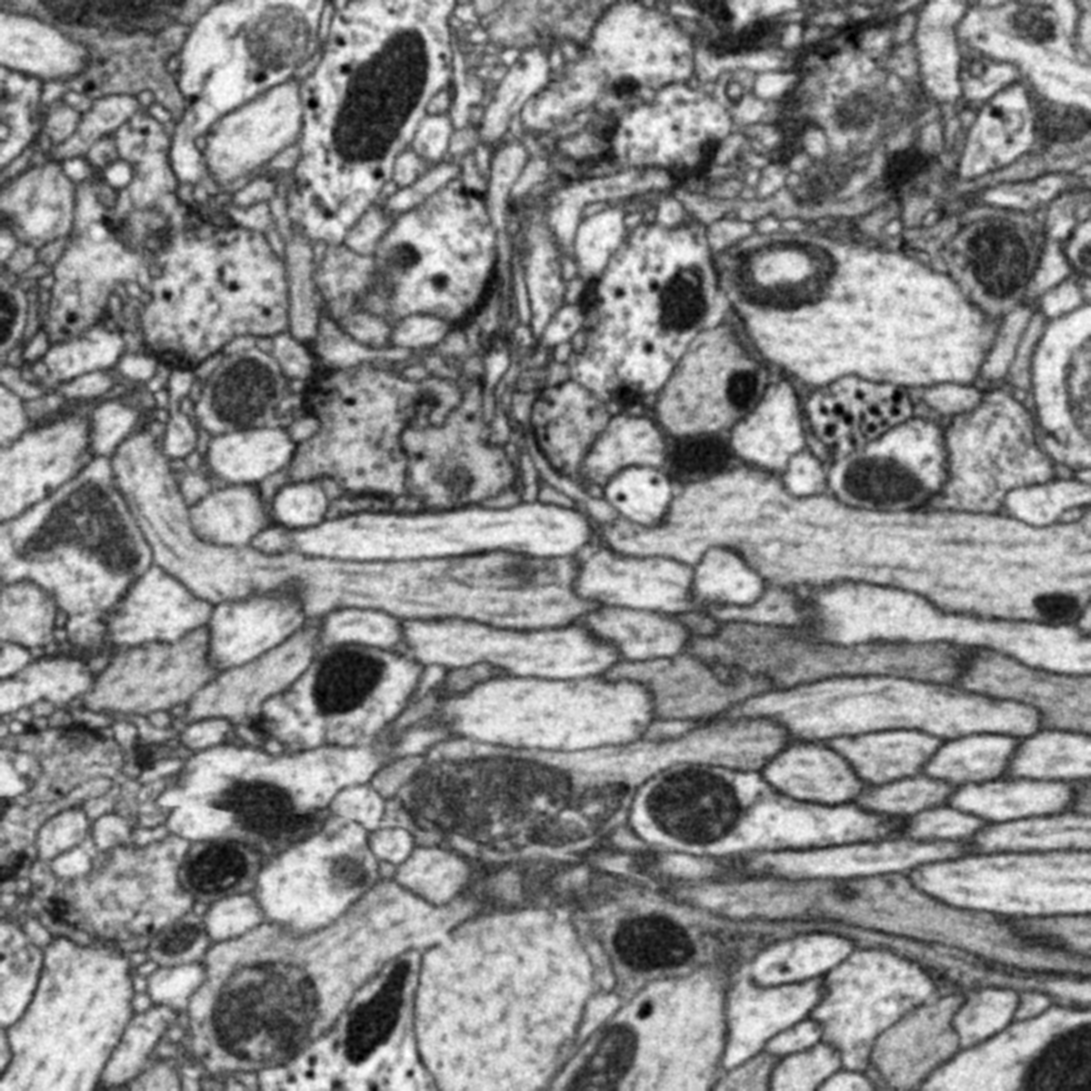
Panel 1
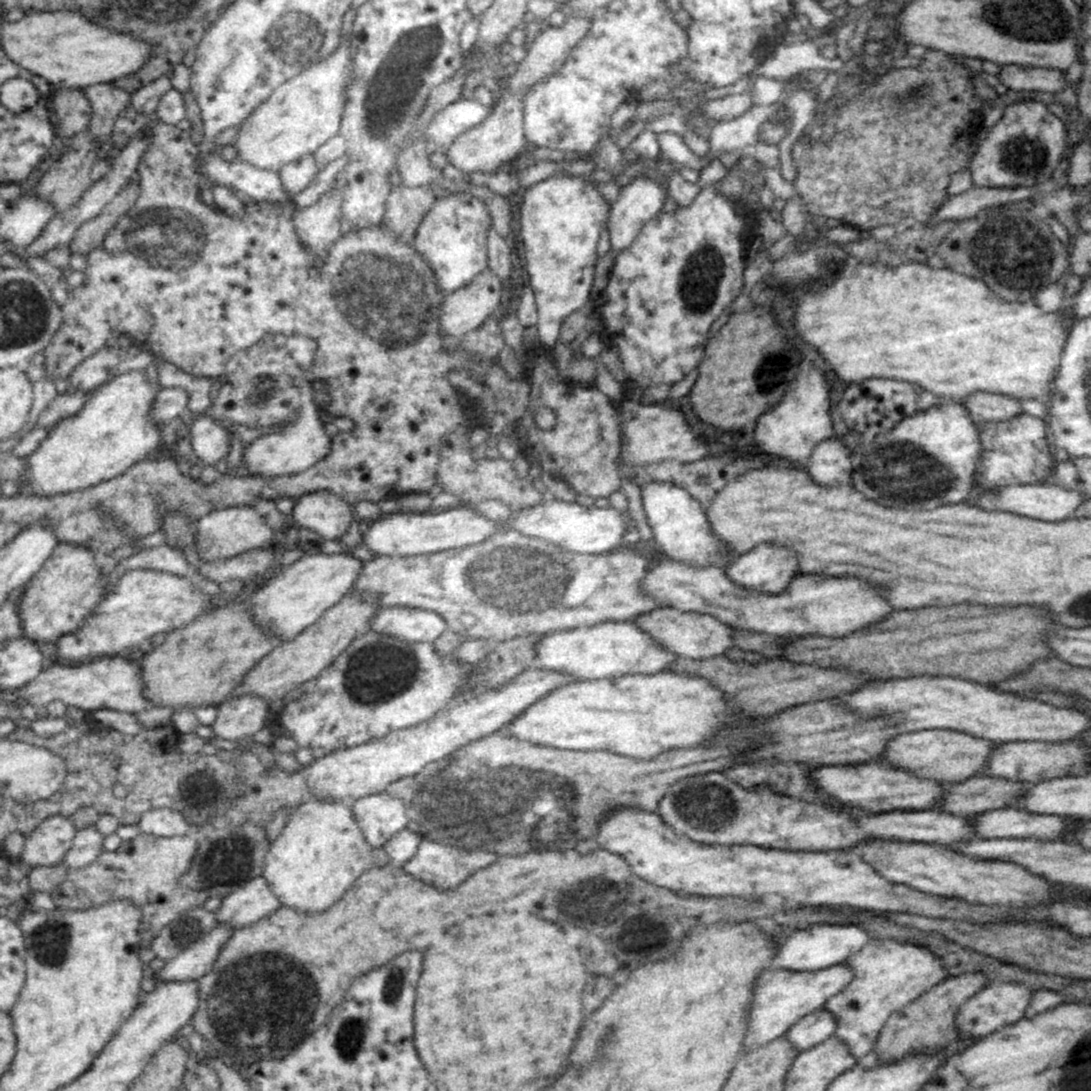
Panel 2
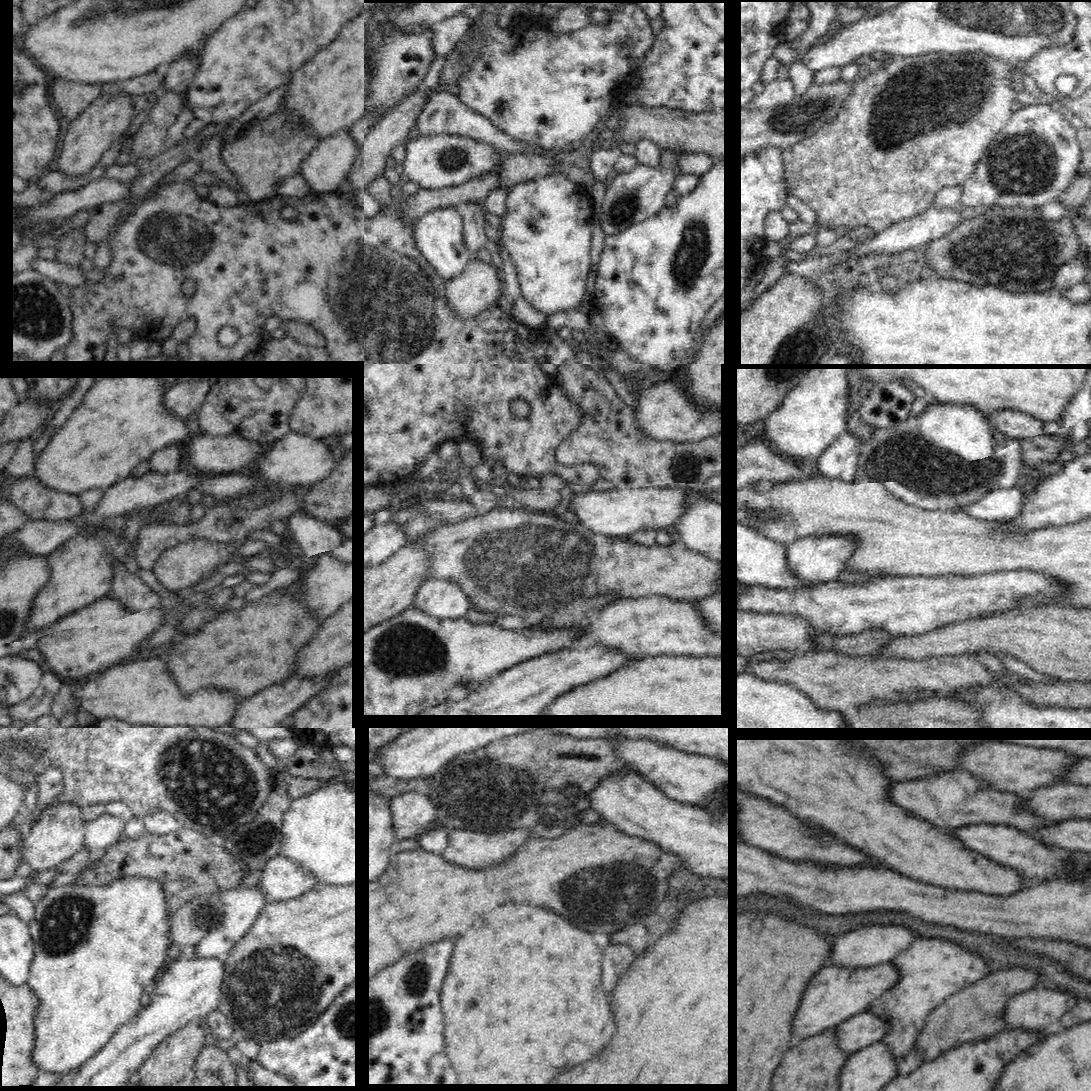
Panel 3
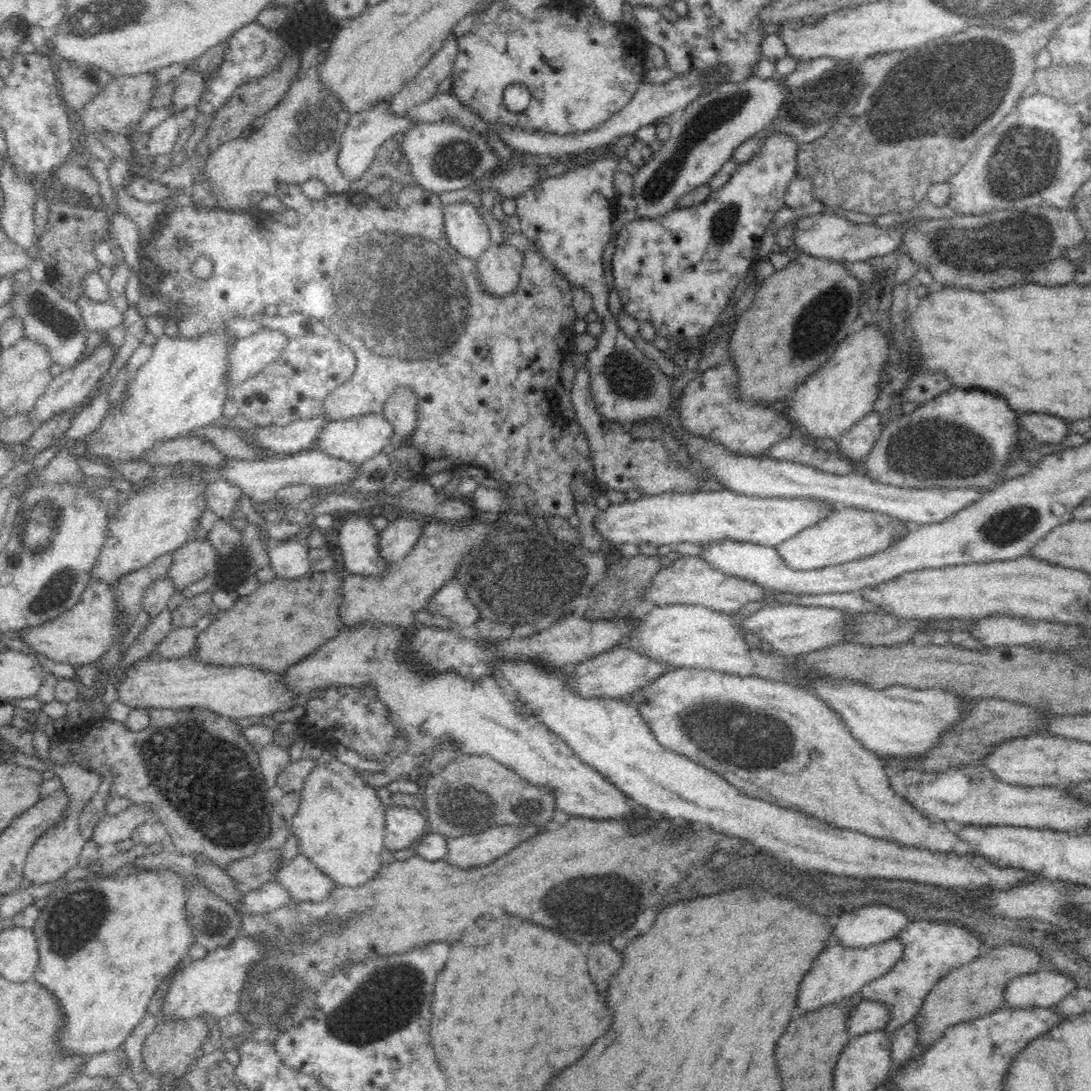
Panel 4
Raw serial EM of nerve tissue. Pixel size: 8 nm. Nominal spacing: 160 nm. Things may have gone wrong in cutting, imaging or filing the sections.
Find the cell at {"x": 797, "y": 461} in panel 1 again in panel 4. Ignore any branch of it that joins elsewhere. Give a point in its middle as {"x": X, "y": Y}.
{"x": 855, "y": 446}

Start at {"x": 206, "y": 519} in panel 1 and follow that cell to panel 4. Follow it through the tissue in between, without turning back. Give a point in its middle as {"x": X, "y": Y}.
{"x": 197, "y": 559}

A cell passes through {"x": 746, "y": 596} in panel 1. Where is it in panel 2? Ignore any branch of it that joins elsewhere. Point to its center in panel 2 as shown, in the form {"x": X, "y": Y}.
{"x": 767, "y": 569}

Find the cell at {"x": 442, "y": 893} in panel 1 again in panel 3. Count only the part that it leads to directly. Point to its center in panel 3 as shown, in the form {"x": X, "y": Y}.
{"x": 472, "y": 850}

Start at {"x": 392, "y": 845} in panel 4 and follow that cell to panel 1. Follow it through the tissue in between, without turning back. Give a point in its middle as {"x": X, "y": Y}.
{"x": 357, "y": 805}

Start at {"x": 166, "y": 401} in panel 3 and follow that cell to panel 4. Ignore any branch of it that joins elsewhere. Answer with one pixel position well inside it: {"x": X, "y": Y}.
{"x": 250, "y": 355}

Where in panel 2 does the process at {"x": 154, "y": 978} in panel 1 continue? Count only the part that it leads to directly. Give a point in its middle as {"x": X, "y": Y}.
{"x": 193, "y": 964}

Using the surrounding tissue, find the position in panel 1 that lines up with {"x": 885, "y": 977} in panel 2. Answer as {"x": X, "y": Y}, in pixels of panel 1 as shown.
{"x": 896, "y": 979}

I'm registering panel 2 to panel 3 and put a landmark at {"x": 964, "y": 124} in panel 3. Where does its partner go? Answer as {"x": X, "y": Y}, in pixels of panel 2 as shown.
{"x": 964, "y": 120}

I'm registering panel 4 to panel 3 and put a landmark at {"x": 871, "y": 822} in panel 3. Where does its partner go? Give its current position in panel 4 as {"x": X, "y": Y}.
{"x": 848, "y": 813}

